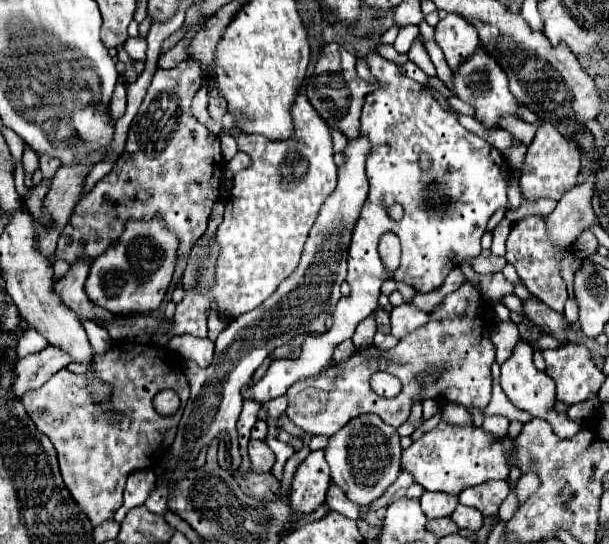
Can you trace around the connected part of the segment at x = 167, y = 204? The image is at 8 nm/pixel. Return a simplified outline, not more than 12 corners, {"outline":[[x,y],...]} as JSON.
{"outline":[[158,69],[112,171],[56,257],[94,261],[130,219],[164,219],[188,259],[222,185],[190,115],[202,69]]}

